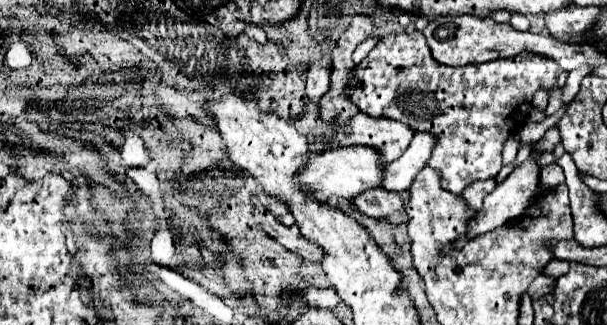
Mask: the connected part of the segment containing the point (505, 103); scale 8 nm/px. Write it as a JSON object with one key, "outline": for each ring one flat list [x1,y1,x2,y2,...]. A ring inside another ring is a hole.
{"outline":[[414,31,408,35,386,35,356,67,360,87,350,89,350,95,358,109,368,115,390,117,414,131,436,133,438,143,428,165,442,173,444,189,462,193,472,181,498,175,502,169,502,143,510,131,526,121,534,93,540,87,550,89,558,73,560,69,554,63,534,53,480,65,442,65,434,61,424,35]]}

